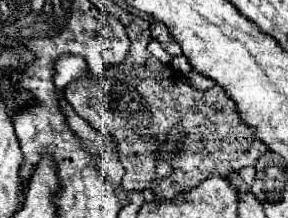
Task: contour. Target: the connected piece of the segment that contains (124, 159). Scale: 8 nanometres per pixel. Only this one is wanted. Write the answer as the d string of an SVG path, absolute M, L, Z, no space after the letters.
M126 21L132 45L126 61L118 65L120 69L106 71L106 75L102 75L98 83L88 83L86 73L66 87L68 101L74 111L92 127L108 131L118 141L120 163L126 171L122 177L122 189L140 189L140 151L134 149L142 149L142 175L156 175L154 151L158 151L158 143L166 141L168 133L172 133L174 125L178 123L184 127L178 131L184 133L178 139L184 143L184 153L176 153L174 159L170 159L170 163L174 165L174 173L170 177L156 177L152 179L156 183L148 183L146 189L152 189L156 197L172 199L176 193L188 191L212 175L228 177L230 171L254 165L262 151L266 151L268 147L260 139L256 139L254 133L250 133L250 127L246 127L246 123L240 119L234 99L226 95L220 85L214 85L208 91L196 91L188 85L186 77L180 77L180 85L174 85L174 71L166 69L148 51L148 43L152 41L150 25L144 23L144 29L140 29L140 25L142 21Z

